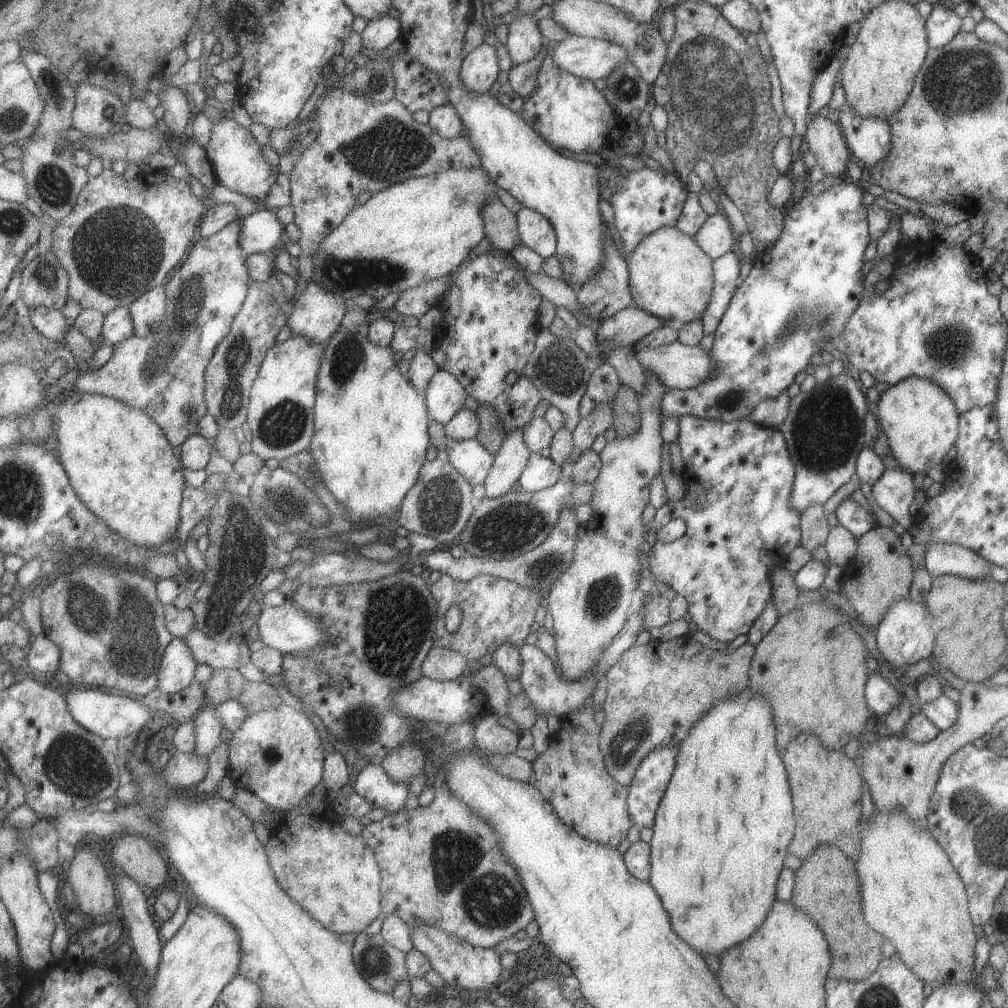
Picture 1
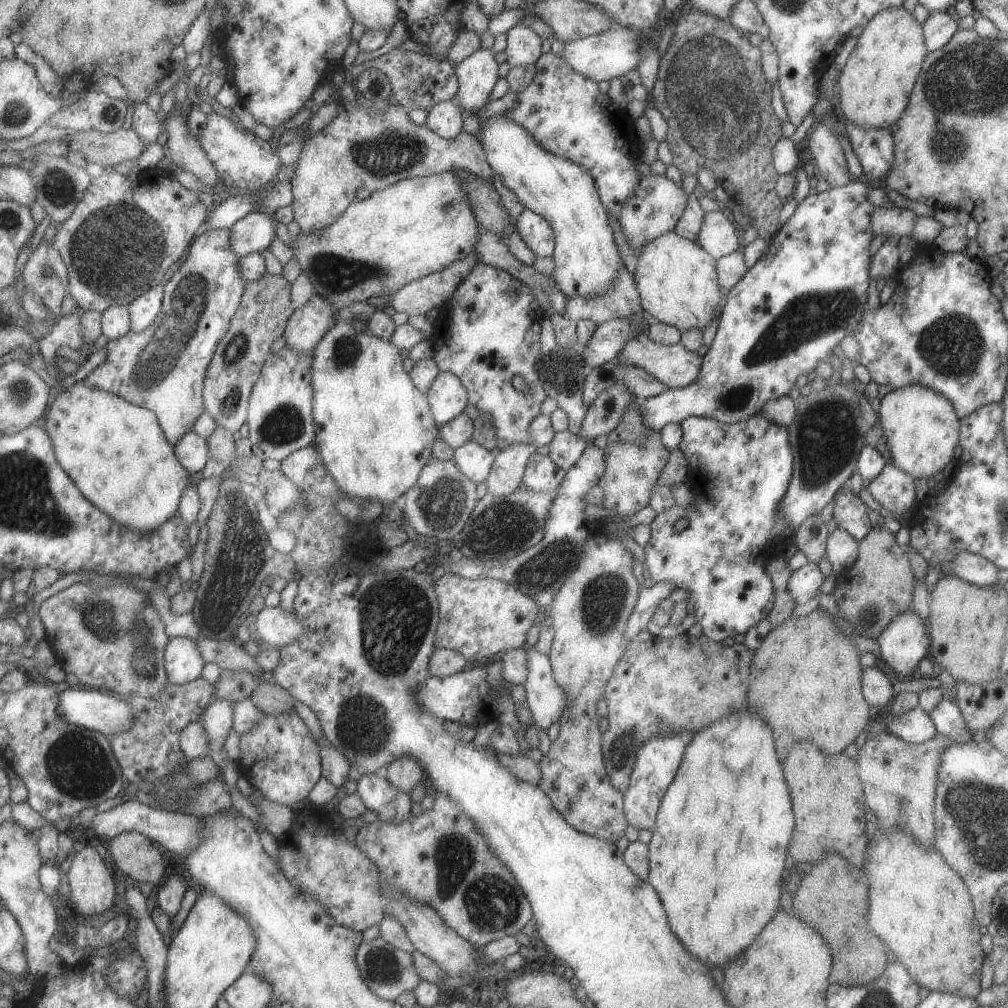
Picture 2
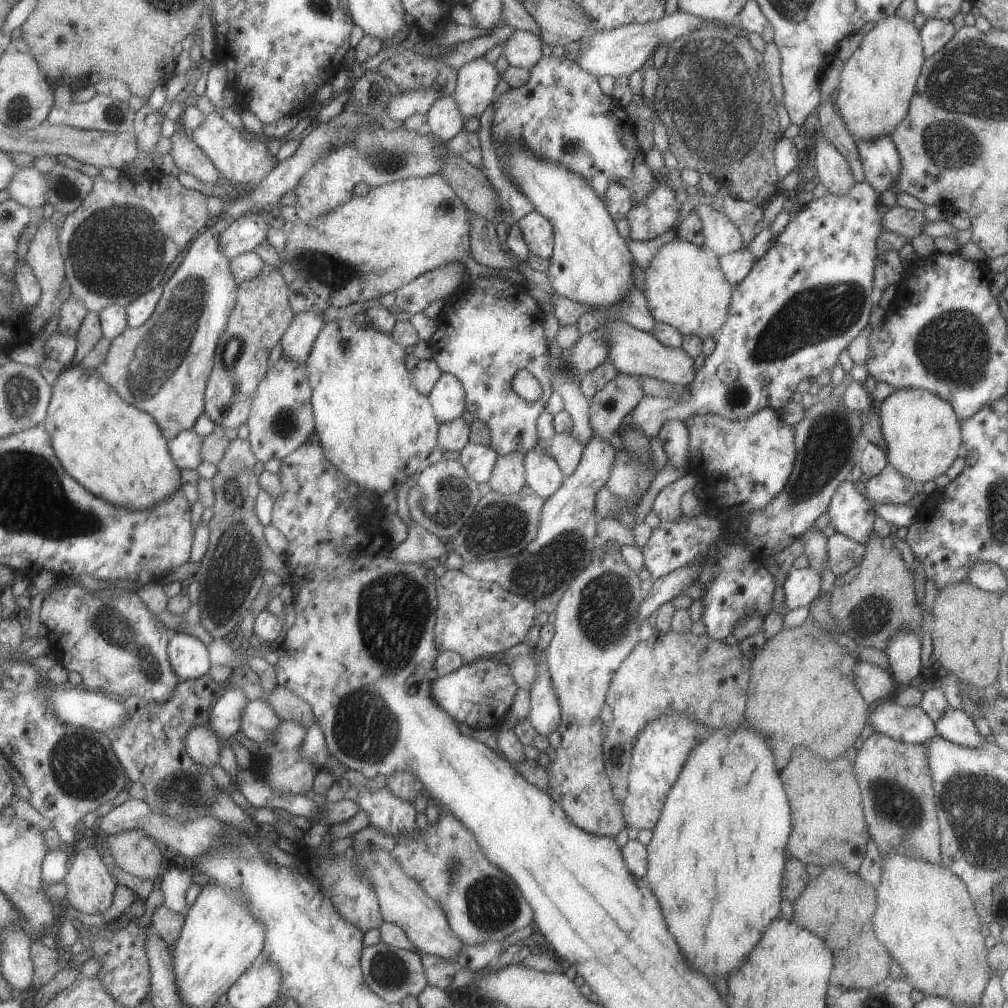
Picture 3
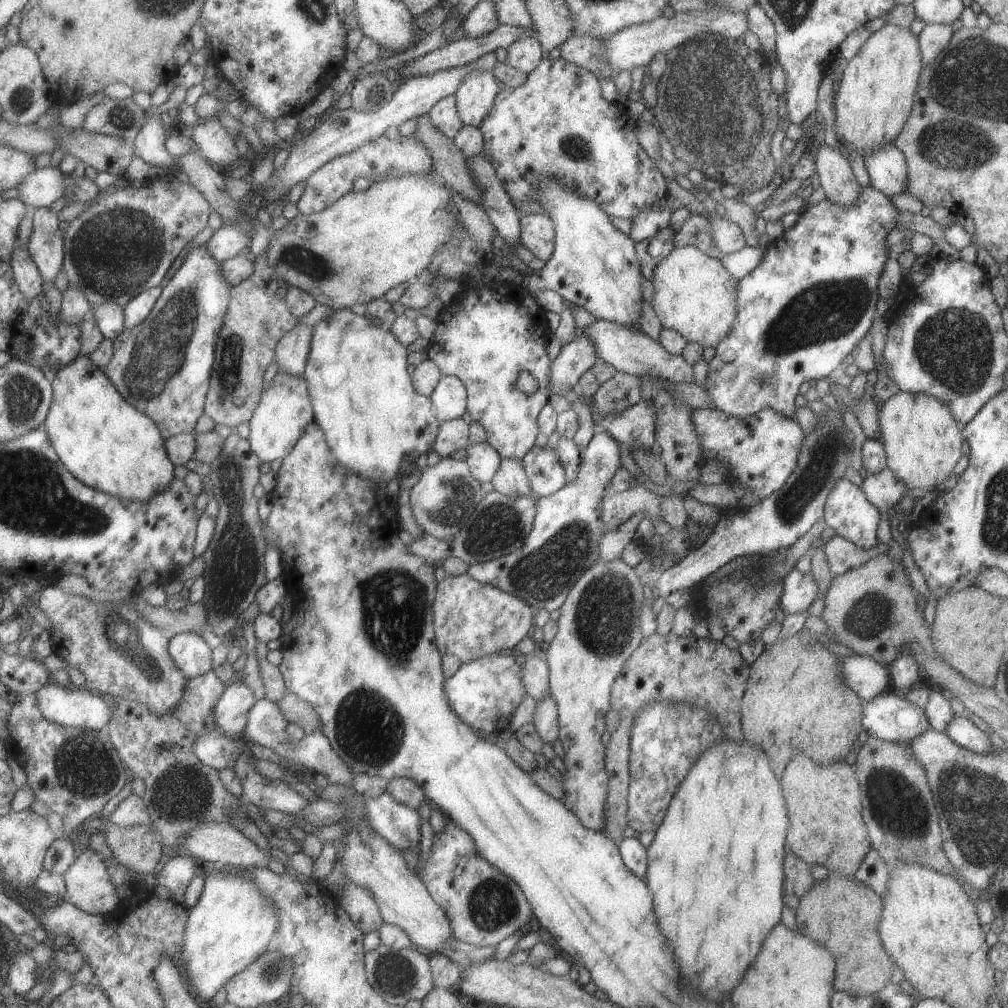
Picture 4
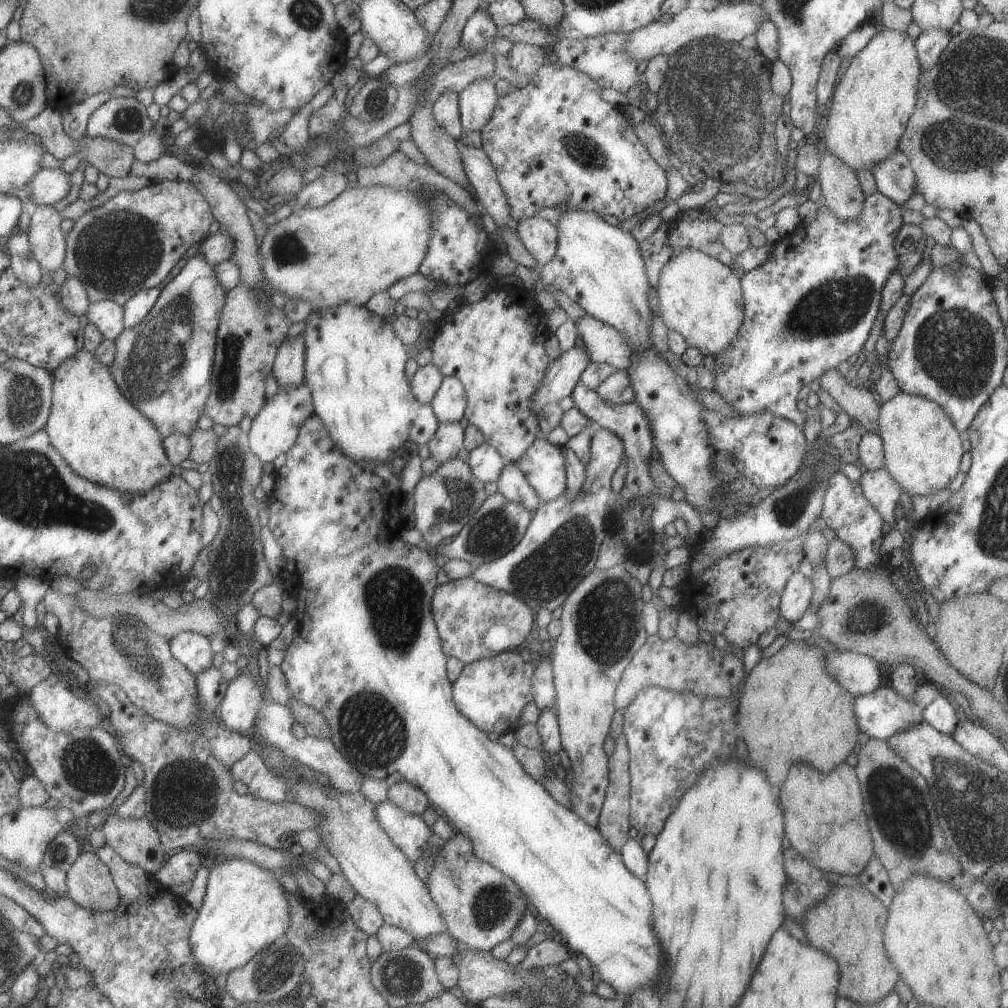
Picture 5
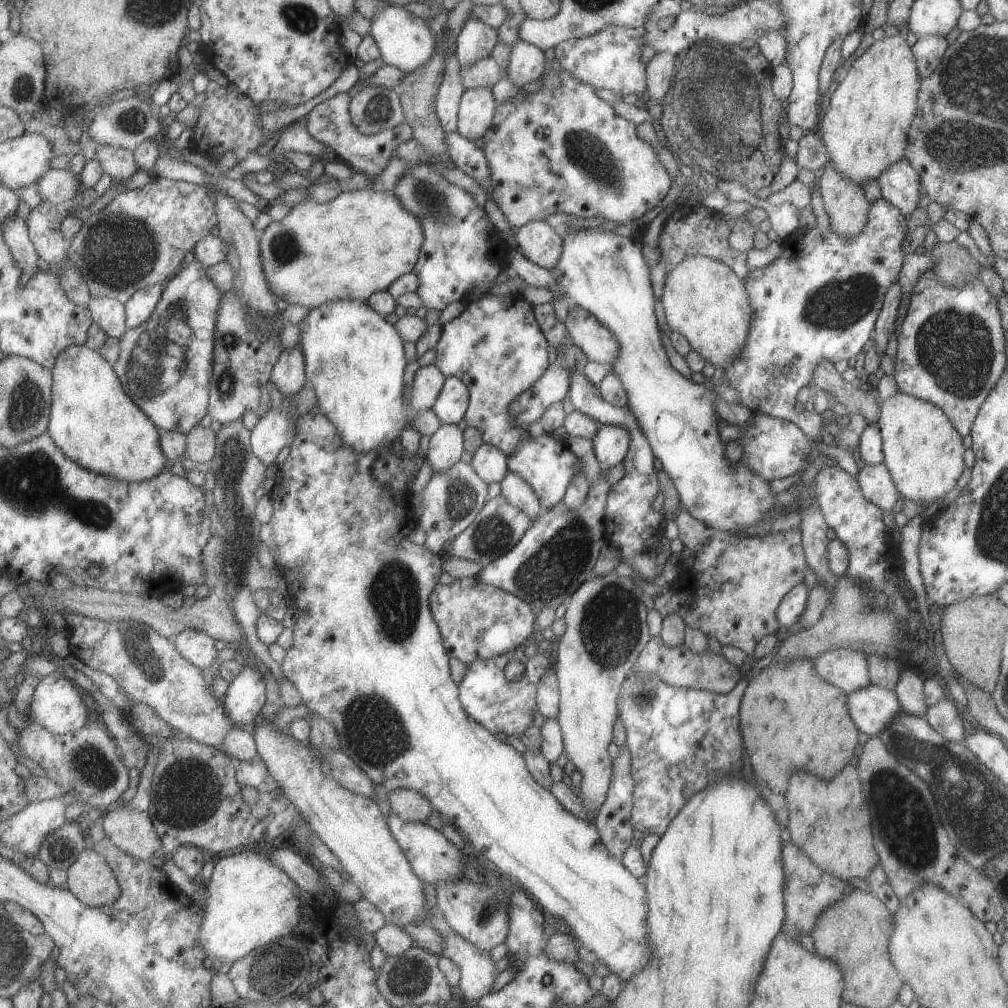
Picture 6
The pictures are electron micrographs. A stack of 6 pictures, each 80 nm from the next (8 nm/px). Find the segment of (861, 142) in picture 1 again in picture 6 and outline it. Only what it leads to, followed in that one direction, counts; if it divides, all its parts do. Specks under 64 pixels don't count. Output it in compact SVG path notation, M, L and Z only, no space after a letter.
M903 158L900 161L890 164L889 167L880 173L876 181L878 182L881 196L895 206L904 217L907 214L911 214L917 208L917 201L923 194L921 192L918 174L908 163L907 159Z

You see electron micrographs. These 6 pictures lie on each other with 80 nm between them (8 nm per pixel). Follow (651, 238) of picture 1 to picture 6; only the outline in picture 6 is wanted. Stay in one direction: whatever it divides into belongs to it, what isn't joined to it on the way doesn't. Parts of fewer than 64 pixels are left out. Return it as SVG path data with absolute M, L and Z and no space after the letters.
M701 255L684 258L667 272L660 301L670 330L684 336L705 363L726 369L742 355L752 310L744 282L726 264Z

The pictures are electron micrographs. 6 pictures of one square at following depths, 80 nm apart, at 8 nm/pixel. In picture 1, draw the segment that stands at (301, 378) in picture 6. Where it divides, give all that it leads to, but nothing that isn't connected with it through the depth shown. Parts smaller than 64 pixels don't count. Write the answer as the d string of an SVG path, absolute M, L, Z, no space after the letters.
M312 279L296 299L296 308L288 320L292 336L307 337L310 341L323 344L338 330L348 303L341 297L327 292Z

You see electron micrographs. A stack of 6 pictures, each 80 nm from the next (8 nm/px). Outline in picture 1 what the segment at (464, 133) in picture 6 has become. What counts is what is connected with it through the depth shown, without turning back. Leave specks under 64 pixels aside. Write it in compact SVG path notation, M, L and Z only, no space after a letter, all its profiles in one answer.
M481 43L461 61L458 77L470 95L487 93L499 74L495 47Z

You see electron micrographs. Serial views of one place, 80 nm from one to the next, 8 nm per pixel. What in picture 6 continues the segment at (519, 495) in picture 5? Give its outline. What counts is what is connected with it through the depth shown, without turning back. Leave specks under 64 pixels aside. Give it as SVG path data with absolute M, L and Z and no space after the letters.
M507 471L507 474L499 481L501 492L505 500L518 508L527 515L530 520L530 526L542 512L537 495L531 490L531 487L519 478L516 474Z

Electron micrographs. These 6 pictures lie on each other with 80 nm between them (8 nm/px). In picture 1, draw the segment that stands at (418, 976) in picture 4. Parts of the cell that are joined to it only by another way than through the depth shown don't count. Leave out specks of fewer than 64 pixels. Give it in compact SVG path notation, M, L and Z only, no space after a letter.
M380 933L356 935L352 957L357 972L377 992L390 995L398 982L409 982L405 953L387 944Z

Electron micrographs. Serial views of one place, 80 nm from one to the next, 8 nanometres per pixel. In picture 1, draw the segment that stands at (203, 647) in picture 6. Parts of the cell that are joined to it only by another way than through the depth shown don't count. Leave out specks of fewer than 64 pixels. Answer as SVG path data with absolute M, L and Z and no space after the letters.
M174 637L164 652L158 687L167 694L181 692L195 682L198 664L187 641Z

